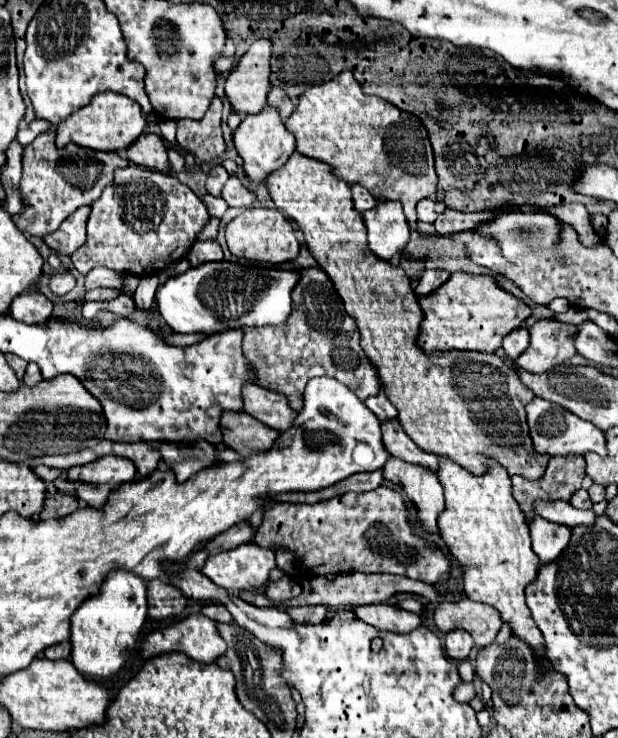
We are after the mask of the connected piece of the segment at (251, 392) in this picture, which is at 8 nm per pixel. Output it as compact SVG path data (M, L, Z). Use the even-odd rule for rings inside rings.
M249 381L243 387L243 411L253 415L267 427L273 427L275 431L289 429L293 425L293 419L297 417L297 413L289 407L285 395L261 389Z

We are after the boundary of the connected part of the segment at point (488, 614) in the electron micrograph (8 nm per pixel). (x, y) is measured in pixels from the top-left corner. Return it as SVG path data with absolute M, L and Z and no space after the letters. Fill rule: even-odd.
M463 597L457 603L449 601L437 603L435 623L443 633L461 627L473 635L475 647L485 647L495 641L503 625L503 619L501 615L497 615L495 607Z

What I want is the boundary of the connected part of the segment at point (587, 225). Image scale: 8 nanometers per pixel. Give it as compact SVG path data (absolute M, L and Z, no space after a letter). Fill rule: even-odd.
M579 203L555 205L555 207L543 207L543 211L559 217L565 225L575 227L577 237L581 239L581 243L585 243L585 247L597 247L602 242L602 238L597 234L597 231L593 231L591 215L583 205L579 205Z

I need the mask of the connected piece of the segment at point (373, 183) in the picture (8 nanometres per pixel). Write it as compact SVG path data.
M341 71L327 83L311 85L299 97L299 105L285 125L295 135L301 155L325 161L337 177L349 185L361 183L375 199L401 201L411 229L417 229L413 225L417 221L417 201L437 191L433 147L421 119L401 111L387 99L365 95L353 73Z

